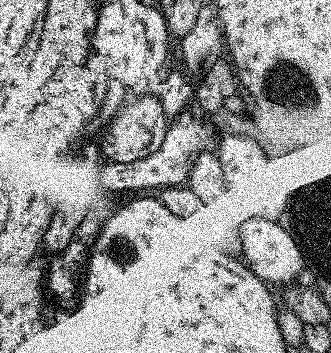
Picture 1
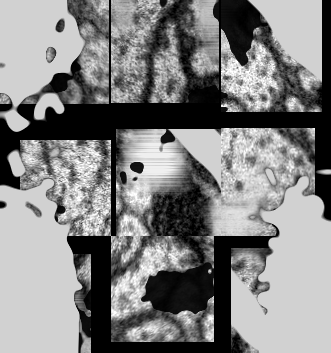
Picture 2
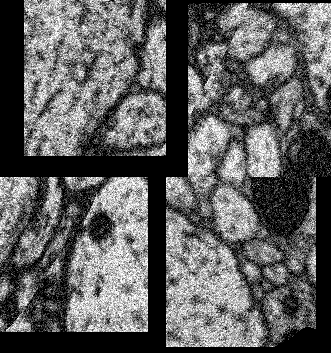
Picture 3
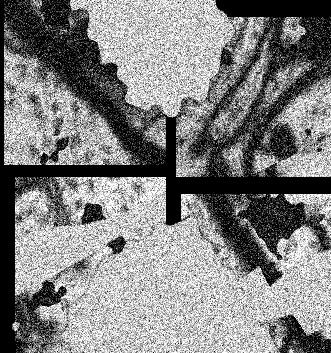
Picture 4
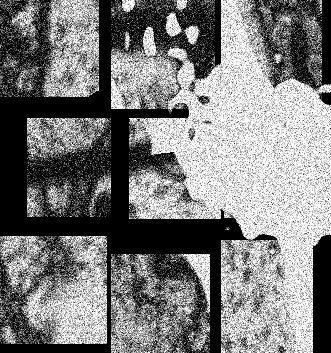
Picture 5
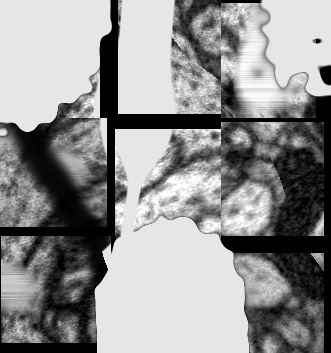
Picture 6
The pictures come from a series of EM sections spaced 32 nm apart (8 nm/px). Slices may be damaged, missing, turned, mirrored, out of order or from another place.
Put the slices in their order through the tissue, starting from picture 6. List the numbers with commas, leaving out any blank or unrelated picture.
6, 2, 1, 3, 5, 4

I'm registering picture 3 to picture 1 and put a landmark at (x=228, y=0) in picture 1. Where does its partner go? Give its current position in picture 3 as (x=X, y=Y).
(x=312, y=23)

